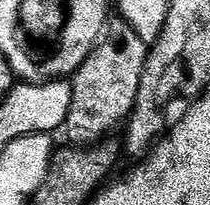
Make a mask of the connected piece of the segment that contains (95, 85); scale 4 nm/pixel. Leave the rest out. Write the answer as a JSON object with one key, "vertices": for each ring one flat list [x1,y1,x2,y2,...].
{"vertices":[[117,22,110,28,110,35,103,42,96,45,96,49,82,62,82,66,76,71,76,75,71,77,72,101,70,102,70,112,63,126,63,131,68,132,68,136,73,145,95,146,105,139,116,127,123,125,131,117,132,107,138,98,138,86,142,82,142,70,148,57,150,48,142,42,130,25]]}

